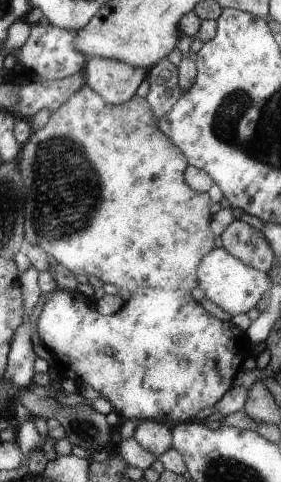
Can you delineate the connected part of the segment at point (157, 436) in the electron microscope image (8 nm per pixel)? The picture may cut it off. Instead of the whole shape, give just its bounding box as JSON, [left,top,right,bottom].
[132,420,172,457]

